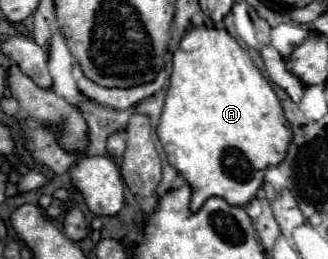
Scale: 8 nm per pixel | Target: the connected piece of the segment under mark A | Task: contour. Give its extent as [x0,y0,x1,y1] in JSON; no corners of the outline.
[157,26,291,210]

